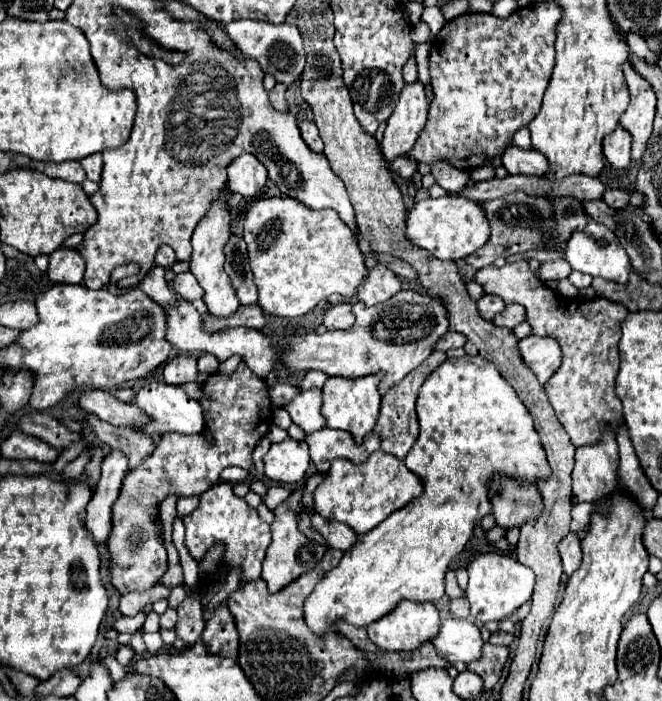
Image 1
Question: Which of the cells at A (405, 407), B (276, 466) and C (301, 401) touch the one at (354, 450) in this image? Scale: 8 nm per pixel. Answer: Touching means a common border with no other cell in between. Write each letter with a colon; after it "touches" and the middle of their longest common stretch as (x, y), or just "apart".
A: touches (379, 436)
B: touches (308, 449)
C: touches (316, 430)

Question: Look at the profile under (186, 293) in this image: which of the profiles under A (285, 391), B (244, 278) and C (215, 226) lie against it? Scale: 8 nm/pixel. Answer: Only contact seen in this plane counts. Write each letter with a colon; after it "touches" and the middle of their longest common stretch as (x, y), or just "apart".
A: apart
B: apart
C: touches (198, 283)

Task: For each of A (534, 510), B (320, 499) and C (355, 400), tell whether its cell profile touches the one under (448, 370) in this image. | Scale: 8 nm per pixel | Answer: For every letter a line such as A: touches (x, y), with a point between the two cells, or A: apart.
A: touches (511, 480)
B: touches (407, 503)
C: apart

